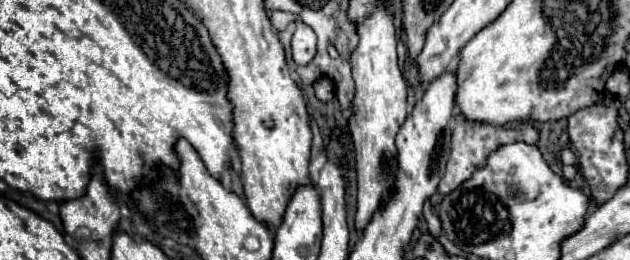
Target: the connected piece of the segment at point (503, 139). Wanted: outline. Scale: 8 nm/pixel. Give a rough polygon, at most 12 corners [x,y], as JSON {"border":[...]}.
{"border":[[455,116],[439,196],[459,188],[501,144],[537,144],[529,122],[517,130]]}

